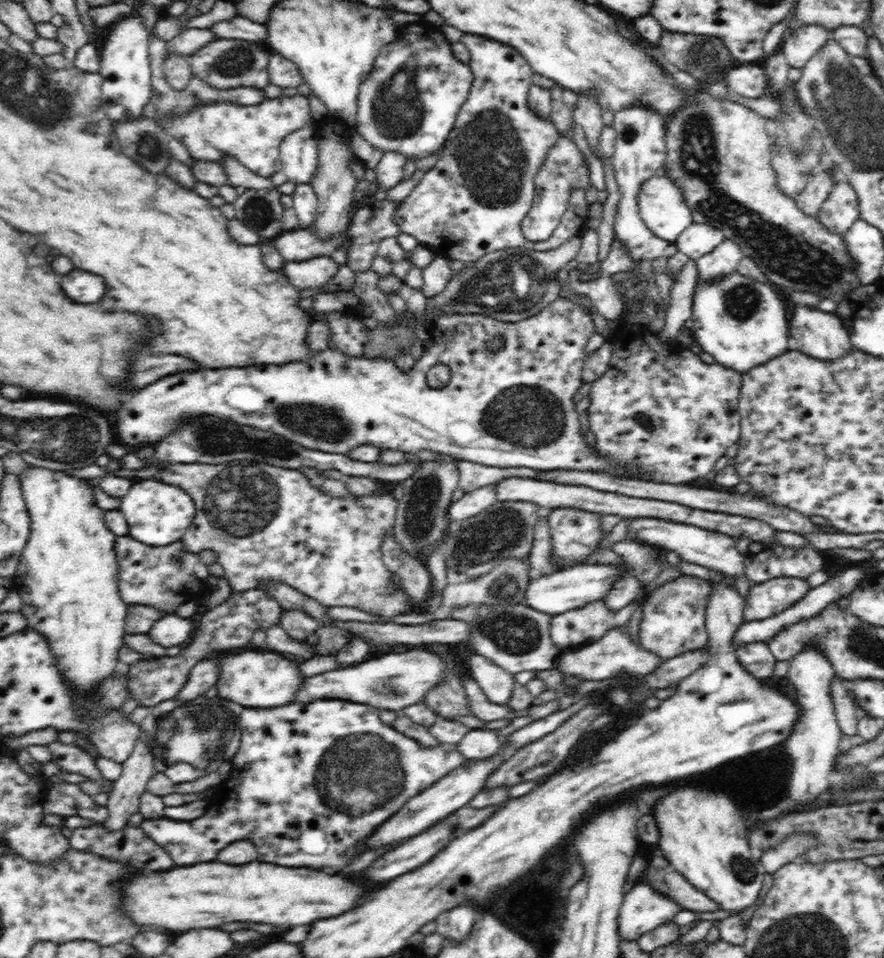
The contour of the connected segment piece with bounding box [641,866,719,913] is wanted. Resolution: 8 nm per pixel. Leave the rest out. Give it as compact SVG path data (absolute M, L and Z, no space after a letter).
M650 866L641 880L648 879L652 887L662 895L678 903L680 910L696 912L714 912L719 909L718 903L702 891L696 889L683 874L673 868L655 869Z

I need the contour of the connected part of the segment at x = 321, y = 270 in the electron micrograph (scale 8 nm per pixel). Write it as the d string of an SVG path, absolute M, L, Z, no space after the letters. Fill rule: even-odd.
M317 256L303 261L285 263L282 272L296 288L322 288L329 284L340 265L329 256Z

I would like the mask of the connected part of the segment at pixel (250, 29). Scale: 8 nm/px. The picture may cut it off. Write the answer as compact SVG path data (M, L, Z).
M242 15L232 17L228 22L214 24L210 31L219 39L246 40L252 44L266 47L268 45L268 29Z

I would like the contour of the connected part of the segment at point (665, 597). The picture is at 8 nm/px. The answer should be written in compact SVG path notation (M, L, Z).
M681 575L667 581L649 593L642 605L642 618L638 636L648 651L660 655L662 660L674 658L690 650L705 648L708 642L706 608L712 594L710 581L691 575Z

